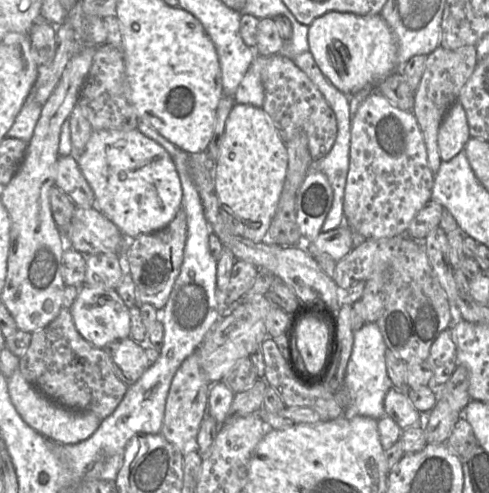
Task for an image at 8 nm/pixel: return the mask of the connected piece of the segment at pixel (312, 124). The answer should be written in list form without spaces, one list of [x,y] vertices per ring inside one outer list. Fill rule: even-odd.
[[[280,53],[261,57],[256,54],[256,62],[262,67],[261,81],[265,99],[262,108],[277,127],[285,142],[303,131],[308,138],[308,150],[313,161],[323,158],[333,147],[337,133],[337,119],[329,103],[295,62]]]

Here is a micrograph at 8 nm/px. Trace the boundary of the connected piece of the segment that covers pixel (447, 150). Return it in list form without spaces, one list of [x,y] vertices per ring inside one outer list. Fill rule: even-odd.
[[[455,102],[446,112],[438,132],[442,161],[449,161],[458,155],[470,138],[466,111],[460,102]]]

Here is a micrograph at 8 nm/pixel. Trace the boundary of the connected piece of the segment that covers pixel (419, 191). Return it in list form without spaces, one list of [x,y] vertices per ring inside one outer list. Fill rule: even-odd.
[[[374,90],[364,99],[358,108],[355,117],[352,119],[350,166],[343,200],[344,224],[347,224],[354,232],[360,234],[365,239],[383,239],[405,235],[412,219],[431,199],[433,185],[434,174],[429,167],[424,136],[414,113],[397,107],[382,93]]]

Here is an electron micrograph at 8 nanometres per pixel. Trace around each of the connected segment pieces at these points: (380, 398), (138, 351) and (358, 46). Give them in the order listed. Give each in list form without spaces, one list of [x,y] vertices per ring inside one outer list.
[[[376,322],[365,323],[354,332],[352,354],[343,382],[344,398],[350,413],[379,420],[385,415],[384,399],[393,384],[387,373],[385,355],[387,346]]]
[[[131,337],[116,340],[104,348],[118,378],[128,386],[134,384],[148,368],[146,343],[138,343]]]
[[[339,11],[327,12],[324,15],[315,19],[309,26],[308,41],[309,41],[309,51],[312,53],[320,70],[338,90],[349,96],[367,87],[376,88],[381,81],[389,77],[391,74],[393,74],[396,71],[401,71],[401,68],[399,68],[397,62],[397,44],[394,35],[385,19],[381,16],[381,14],[357,15],[351,12],[339,12]]]

